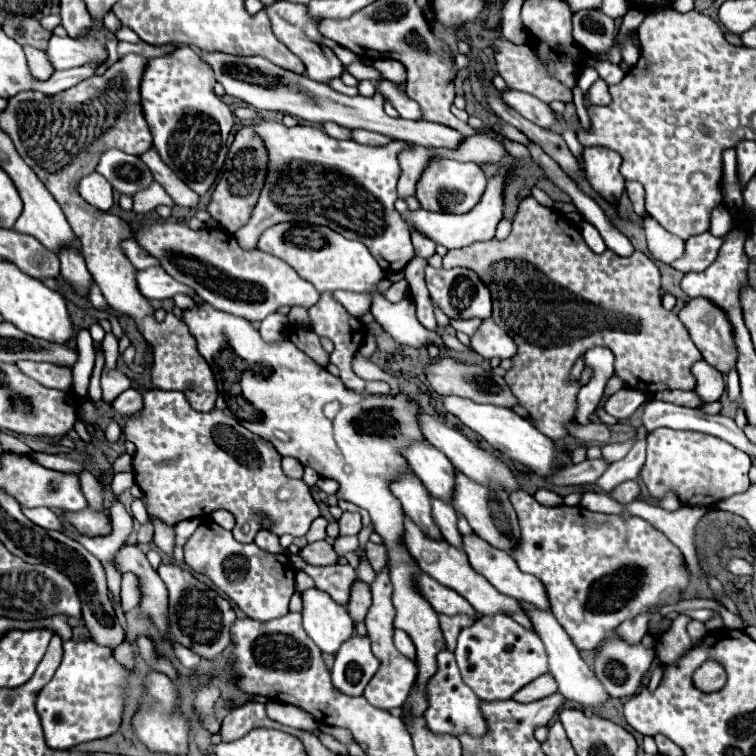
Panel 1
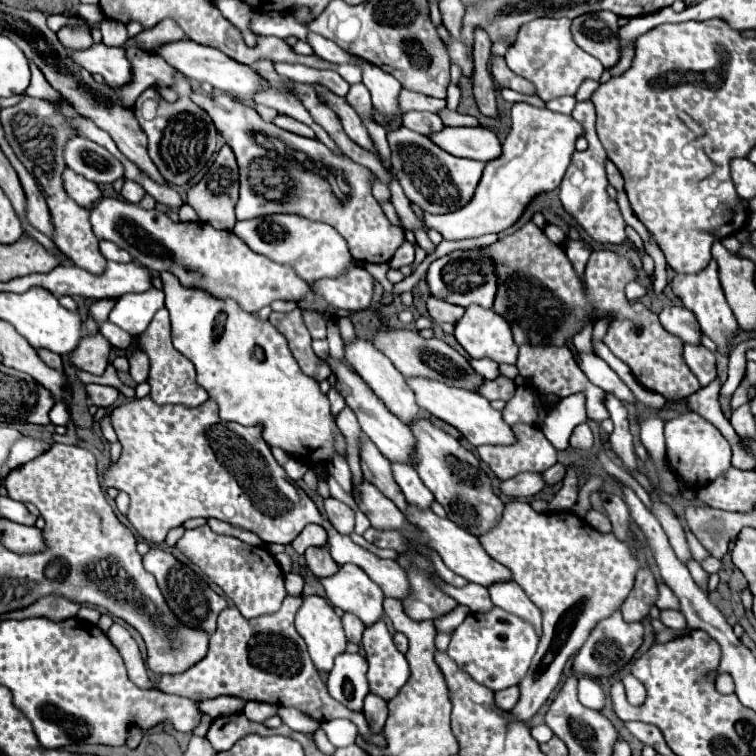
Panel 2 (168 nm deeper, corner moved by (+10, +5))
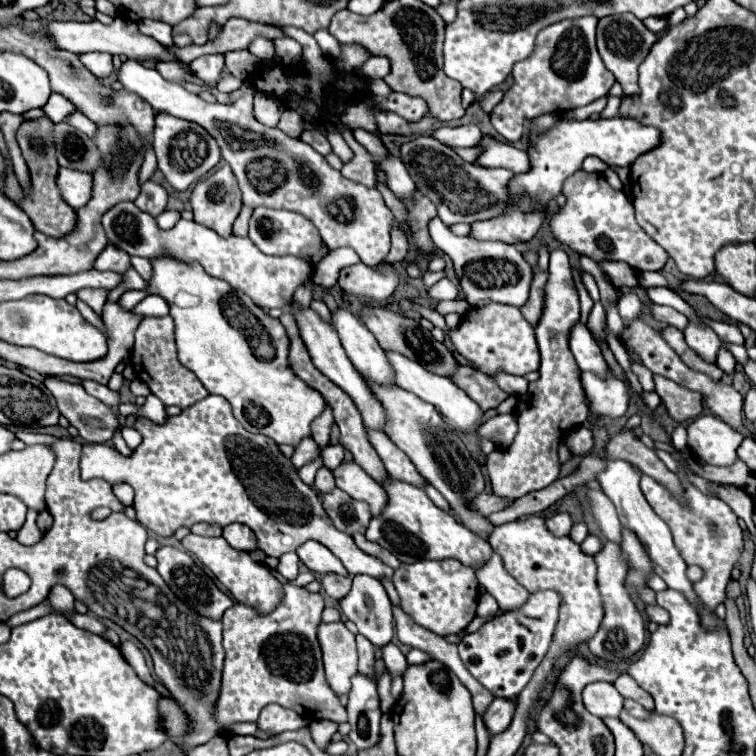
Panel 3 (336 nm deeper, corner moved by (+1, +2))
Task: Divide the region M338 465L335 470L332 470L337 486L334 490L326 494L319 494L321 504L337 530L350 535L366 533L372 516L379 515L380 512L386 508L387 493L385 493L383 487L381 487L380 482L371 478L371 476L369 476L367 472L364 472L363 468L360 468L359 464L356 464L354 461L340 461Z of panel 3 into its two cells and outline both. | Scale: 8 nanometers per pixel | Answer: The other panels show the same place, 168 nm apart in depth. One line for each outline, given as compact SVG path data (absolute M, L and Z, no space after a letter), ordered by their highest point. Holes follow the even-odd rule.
M340 461L338 465L335 470L332 470L336 487L344 490L354 500L366 502L372 516L379 515L387 504L387 493L380 482L371 478L354 461Z
M337 487L326 494L320 493L319 497L327 516L331 518L333 525L335 525L337 530L346 532L350 535L355 535L356 533L366 533L368 524L372 518L370 508L366 502L354 500L354 498L351 498L351 496L347 495L344 490L341 490Z

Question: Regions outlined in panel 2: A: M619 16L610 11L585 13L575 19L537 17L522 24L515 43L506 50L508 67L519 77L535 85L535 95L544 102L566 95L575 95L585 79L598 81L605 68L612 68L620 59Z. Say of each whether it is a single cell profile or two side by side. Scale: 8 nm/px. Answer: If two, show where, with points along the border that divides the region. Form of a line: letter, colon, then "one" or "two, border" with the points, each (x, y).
A: two, border (571, 20), (570, 32), (573, 40), (605, 67)

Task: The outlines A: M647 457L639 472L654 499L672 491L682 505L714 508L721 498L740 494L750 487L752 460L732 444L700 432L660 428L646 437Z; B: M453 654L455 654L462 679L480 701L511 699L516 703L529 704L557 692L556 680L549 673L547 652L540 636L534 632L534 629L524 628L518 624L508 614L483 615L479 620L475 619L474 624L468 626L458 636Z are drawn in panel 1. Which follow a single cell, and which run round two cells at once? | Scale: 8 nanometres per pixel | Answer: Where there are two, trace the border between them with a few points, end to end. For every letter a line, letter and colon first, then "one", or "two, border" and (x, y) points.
A: one
B: two, border (548, 673), (546, 672), (536, 677), (510, 698)

